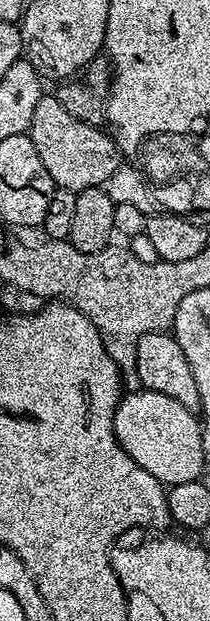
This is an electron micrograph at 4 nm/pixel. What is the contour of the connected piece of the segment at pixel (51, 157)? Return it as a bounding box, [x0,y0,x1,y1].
[29,94,121,194]

